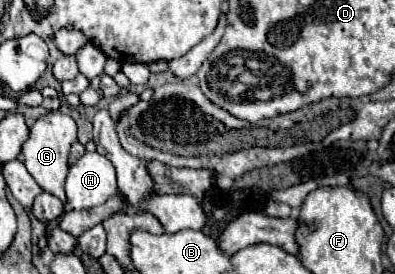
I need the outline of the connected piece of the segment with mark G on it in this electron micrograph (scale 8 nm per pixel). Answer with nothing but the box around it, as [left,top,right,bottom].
[22,111,76,201]

